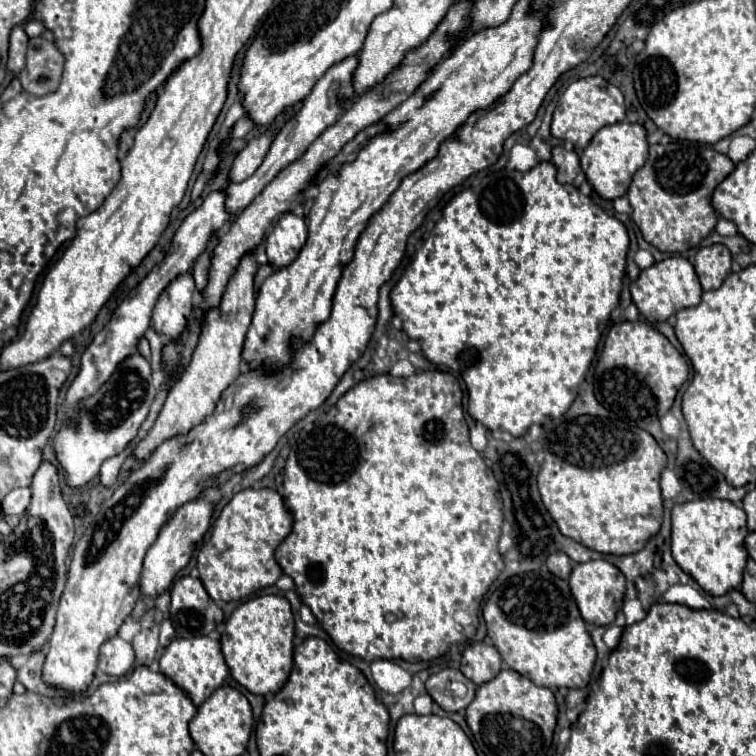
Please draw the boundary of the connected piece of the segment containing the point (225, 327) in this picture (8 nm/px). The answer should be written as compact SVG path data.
M256 250L242 256L236 272L226 284L226 290L222 294L222 300L216 308L206 310L204 324L200 332L198 346L192 354L190 366L182 372L180 380L170 388L168 398L154 422L154 426L148 430L148 434L136 444L132 450L132 456L140 462L160 446L160 442L166 442L168 438L174 438L176 434L188 434L192 426L198 426L204 422L208 414L216 408L216 402L220 400L222 392L242 374L242 346L244 338L254 314L254 274L258 270L256 264Z

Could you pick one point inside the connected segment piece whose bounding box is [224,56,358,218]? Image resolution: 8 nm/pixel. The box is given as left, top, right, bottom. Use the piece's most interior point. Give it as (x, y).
(320, 110)

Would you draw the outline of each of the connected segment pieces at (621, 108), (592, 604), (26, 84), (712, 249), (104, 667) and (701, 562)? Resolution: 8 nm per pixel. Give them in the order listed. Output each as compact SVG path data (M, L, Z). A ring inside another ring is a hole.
M590 76L572 82L560 96L552 118L552 134L560 140L572 142L574 146L586 148L600 128L622 122L624 118L626 118L626 106L622 92L614 84L606 82L602 76Z
M592 560L584 564L576 564L570 576L570 590L578 602L582 618L592 626L610 626L616 618L616 612L622 608L626 578L624 574L606 560Z
M30 38L26 68L18 74L22 88L34 96L44 96L58 88L64 70L64 56L44 38Z
M722 244L704 246L696 254L694 268L696 268L696 274L698 274L704 290L720 288L722 282L726 280L726 276L732 272L730 250Z
M120 636L110 638L100 648L98 668L108 676L124 676L134 666L134 650Z
M700 498L672 508L672 556L706 594L722 596L740 588L748 560L748 552L744 550L746 534L748 528L744 510L728 500Z

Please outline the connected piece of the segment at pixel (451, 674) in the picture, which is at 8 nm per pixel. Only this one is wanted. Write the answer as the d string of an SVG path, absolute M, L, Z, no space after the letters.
M446 668L428 678L426 690L446 712L458 712L474 700L476 686L460 670Z

